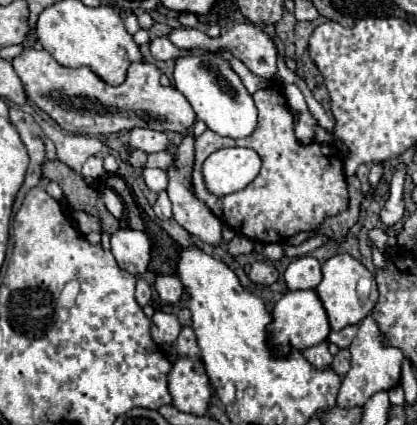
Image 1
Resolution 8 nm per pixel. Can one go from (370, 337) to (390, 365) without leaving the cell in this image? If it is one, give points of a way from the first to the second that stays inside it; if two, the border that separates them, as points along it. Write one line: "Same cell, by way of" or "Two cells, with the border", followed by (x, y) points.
Same cell, by way of (379, 356)

